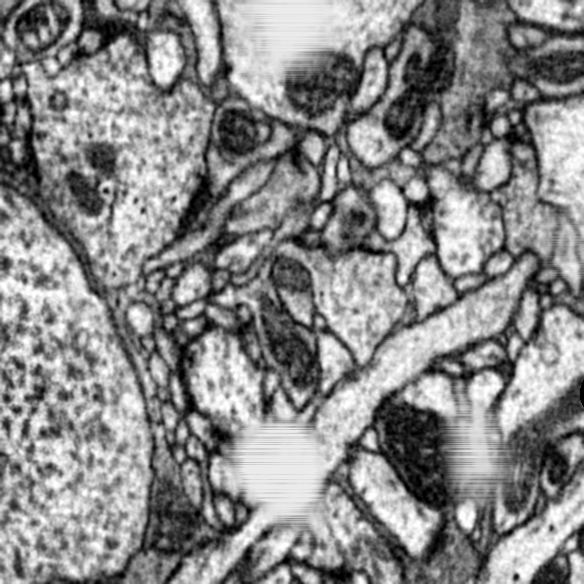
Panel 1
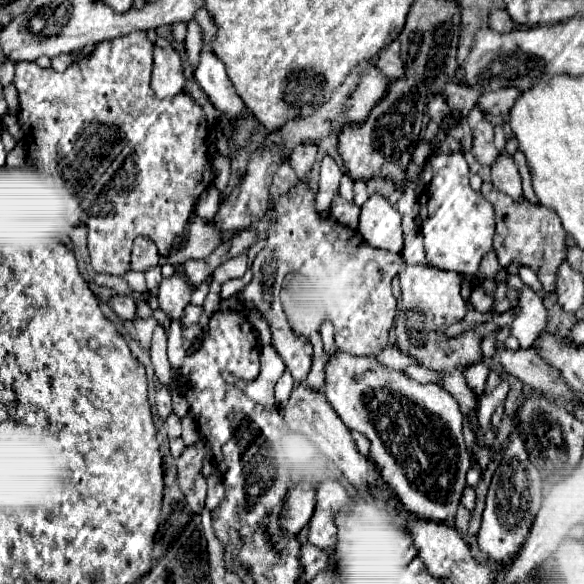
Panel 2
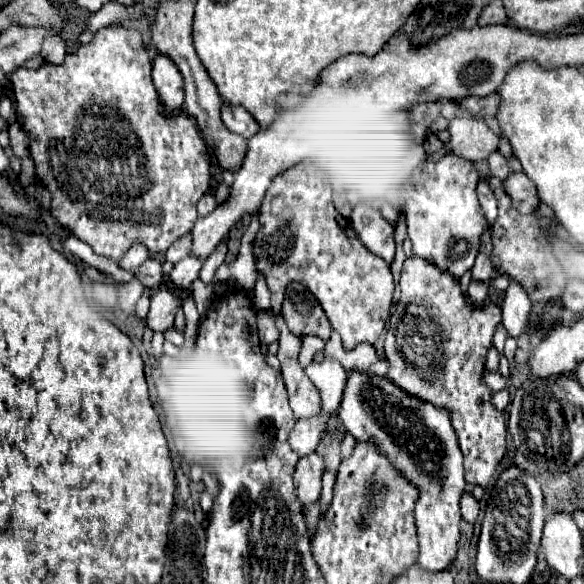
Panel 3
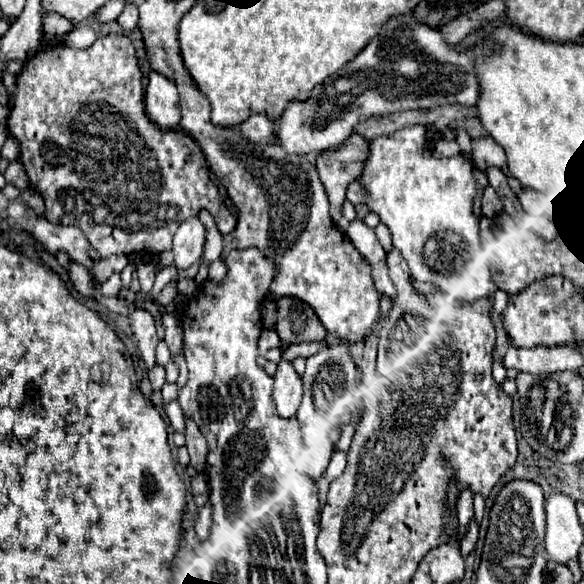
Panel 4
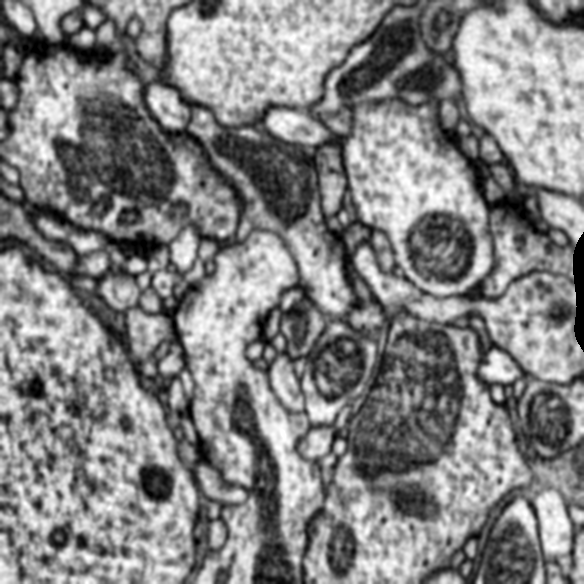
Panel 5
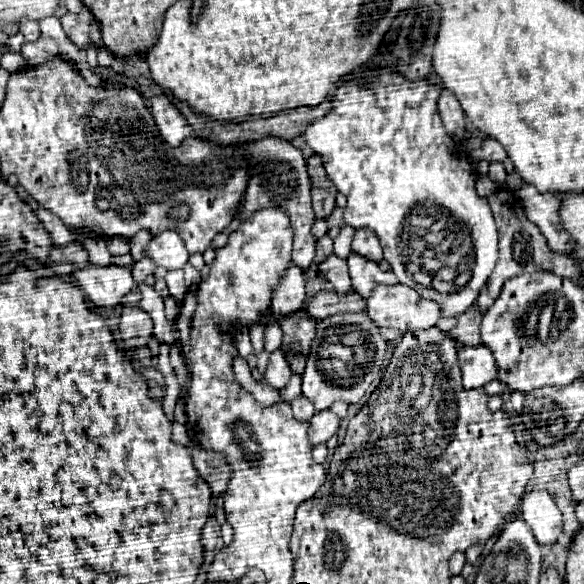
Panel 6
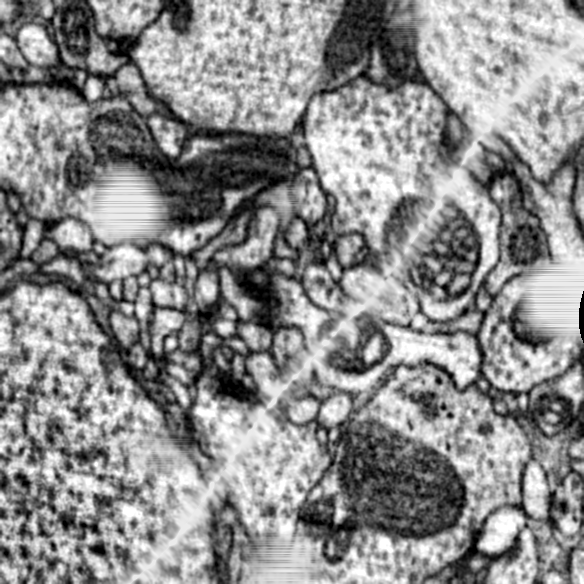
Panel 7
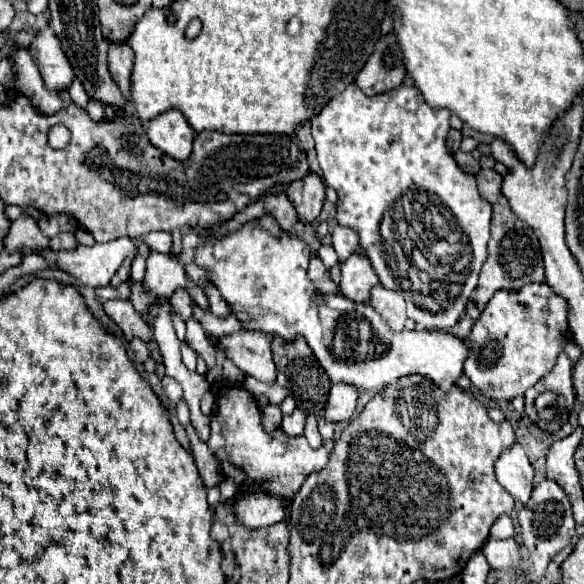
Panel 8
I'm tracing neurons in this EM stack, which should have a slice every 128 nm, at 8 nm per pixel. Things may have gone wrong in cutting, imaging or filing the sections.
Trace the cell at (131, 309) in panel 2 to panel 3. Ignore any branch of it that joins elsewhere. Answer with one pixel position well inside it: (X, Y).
(106, 295)

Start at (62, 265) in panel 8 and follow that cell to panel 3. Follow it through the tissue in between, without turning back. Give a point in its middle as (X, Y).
(354, 92)

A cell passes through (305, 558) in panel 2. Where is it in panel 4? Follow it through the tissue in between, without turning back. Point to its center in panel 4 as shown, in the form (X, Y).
(435, 395)

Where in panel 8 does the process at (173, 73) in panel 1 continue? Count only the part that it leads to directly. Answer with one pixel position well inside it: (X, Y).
(169, 131)

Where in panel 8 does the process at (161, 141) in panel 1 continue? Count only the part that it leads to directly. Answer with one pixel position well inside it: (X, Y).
(115, 183)

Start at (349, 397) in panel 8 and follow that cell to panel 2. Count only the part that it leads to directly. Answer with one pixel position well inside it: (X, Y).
(299, 509)

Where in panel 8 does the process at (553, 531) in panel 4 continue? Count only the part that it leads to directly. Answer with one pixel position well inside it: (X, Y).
(515, 472)

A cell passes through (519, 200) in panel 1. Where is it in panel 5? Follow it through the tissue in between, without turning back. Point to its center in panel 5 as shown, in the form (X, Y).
(519, 250)

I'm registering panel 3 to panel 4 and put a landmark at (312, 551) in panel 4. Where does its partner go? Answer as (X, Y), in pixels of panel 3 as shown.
(308, 555)

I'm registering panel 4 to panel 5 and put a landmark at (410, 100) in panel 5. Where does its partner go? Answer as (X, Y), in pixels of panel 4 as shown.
(406, 104)

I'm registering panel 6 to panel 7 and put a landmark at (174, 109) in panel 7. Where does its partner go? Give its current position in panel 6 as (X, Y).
(178, 104)

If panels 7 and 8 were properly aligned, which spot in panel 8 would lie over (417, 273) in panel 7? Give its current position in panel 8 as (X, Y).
(414, 279)

